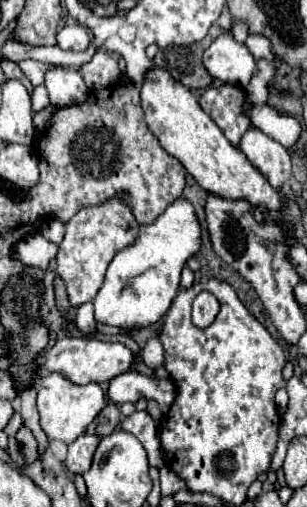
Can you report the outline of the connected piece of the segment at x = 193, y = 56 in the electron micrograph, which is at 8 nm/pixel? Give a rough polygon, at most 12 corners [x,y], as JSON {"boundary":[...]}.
{"boundary":[[214,25],[202,41],[160,49],[154,65],[188,89],[204,89],[210,75],[202,53],[224,29]]}

